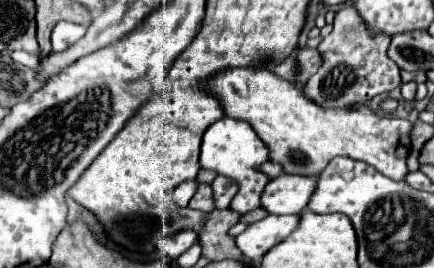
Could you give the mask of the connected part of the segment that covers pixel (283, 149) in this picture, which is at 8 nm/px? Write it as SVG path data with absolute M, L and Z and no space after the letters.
M229 68L209 80L207 88L221 100L225 116L241 118L255 128L269 148L269 160L279 164L285 174L317 176L337 156L367 162L391 180L405 180L409 174L407 156L413 128L409 120L377 116L367 106L353 110L317 108L301 96L301 88L293 82L259 68Z

